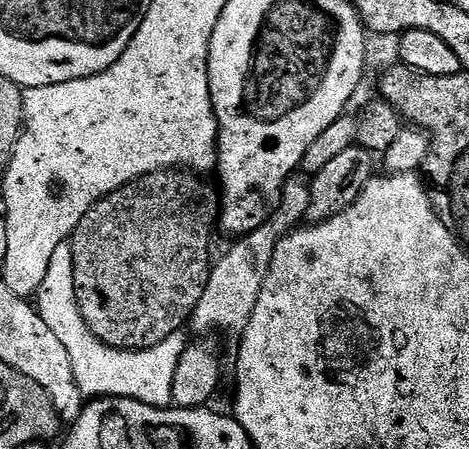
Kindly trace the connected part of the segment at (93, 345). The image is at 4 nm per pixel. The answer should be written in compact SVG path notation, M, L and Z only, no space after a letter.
M70 241L62 242L49 260L49 269L37 295L37 309L41 320L49 328L65 352L69 352L69 364L73 364L73 380L81 388L84 399L93 398L132 398L150 406L170 407L173 403L173 372L177 372L177 360L189 344L186 329L173 332L161 344L148 350L118 350L102 342L87 326L81 316L81 308L75 295L73 280L73 252Z

